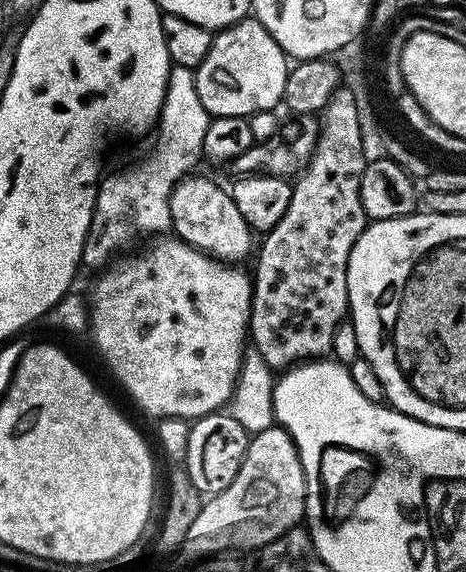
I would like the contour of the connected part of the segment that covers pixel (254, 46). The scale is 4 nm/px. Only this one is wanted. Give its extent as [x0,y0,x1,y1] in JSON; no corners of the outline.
[194,19,288,117]

